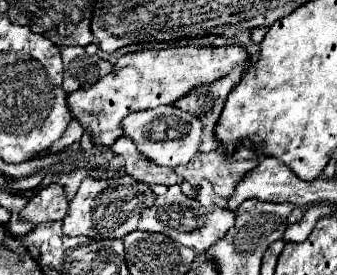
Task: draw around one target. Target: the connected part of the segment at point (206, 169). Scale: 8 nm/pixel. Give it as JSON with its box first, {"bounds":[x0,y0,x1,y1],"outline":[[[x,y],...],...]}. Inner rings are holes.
{"bounds":[175,147,259,199],"outline":[[[239,147],[235,153],[227,155],[227,151],[211,151],[195,155],[187,165],[179,165],[175,173],[191,183],[195,191],[201,189],[201,181],[207,179],[215,193],[221,199],[229,199],[235,193],[237,183],[259,165],[259,155],[253,149]]]}

